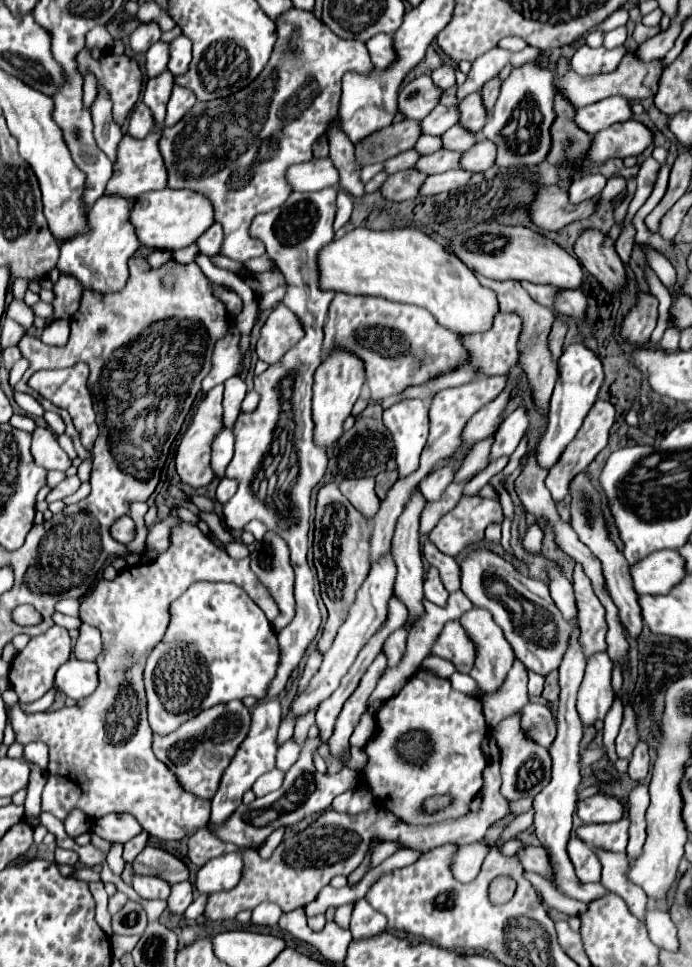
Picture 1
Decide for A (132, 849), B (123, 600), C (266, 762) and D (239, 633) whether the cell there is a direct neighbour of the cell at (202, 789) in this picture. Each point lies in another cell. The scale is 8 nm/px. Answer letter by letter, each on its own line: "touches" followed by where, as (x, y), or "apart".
A: apart
B: touches (174, 773)
C: touches (233, 754)
D: touches (195, 715)

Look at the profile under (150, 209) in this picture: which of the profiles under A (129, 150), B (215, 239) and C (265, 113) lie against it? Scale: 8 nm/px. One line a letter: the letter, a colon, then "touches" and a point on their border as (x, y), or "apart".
A: touches (149, 191)
B: touches (203, 232)
C: touches (198, 192)

